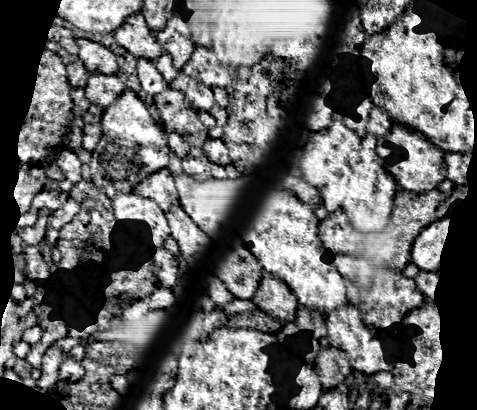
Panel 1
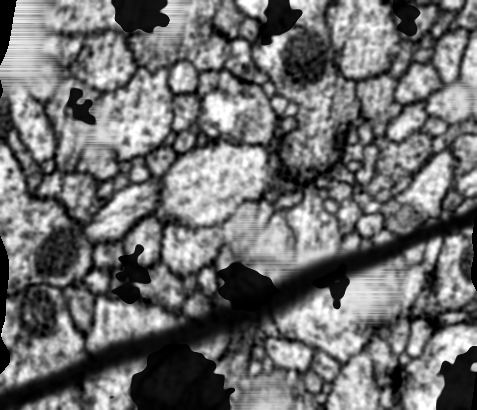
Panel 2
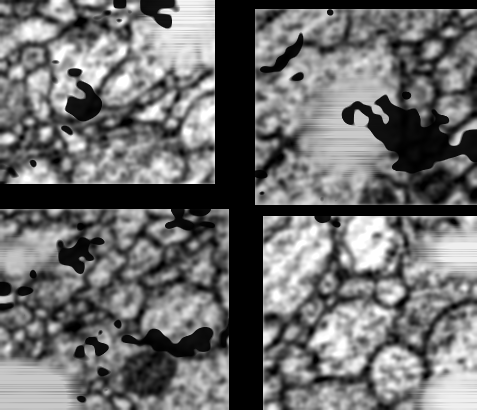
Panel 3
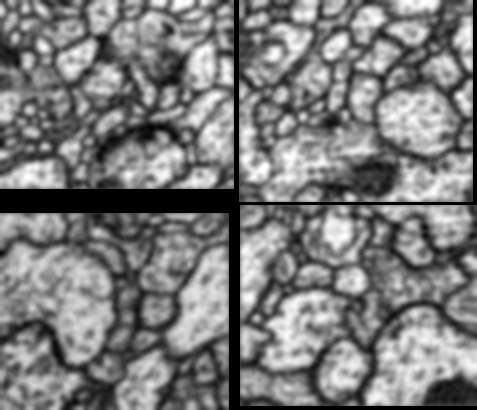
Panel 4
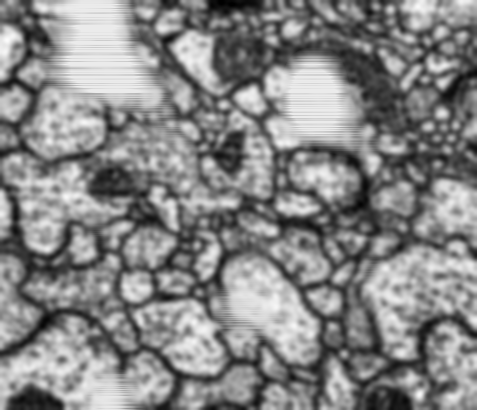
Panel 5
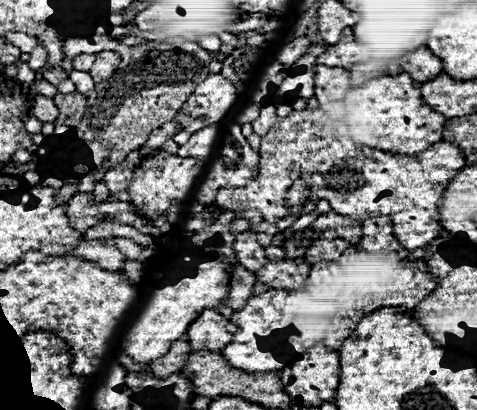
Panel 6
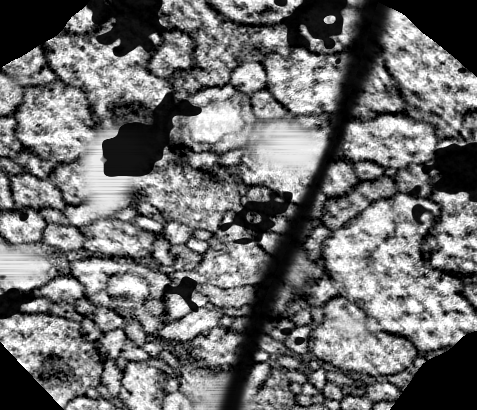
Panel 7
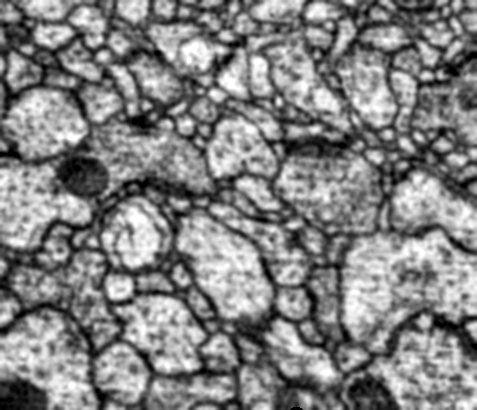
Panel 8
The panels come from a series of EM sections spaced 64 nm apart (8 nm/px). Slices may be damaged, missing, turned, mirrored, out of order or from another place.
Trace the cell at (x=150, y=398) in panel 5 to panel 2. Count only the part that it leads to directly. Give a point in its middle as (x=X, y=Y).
(x=104, y=62)

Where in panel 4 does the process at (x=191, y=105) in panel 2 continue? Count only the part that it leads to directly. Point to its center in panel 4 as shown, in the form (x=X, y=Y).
(x=309, y=275)

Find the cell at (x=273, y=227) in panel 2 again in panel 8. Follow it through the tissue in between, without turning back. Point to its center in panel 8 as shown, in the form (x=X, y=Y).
(x=259, y=191)

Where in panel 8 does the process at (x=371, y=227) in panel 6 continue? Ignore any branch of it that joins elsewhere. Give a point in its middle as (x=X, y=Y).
(x=57, y=252)

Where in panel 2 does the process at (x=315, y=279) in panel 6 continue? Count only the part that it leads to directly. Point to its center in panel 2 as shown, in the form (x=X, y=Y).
(x=181, y=78)

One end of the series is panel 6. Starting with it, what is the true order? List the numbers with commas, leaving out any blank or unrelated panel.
6, 5, 1, 4, 7, 8, 3, 2

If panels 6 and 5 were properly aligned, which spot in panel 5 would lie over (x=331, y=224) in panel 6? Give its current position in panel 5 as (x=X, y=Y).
(x=132, y=230)

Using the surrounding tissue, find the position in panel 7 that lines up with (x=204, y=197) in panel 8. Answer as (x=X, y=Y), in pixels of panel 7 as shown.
(x=236, y=197)

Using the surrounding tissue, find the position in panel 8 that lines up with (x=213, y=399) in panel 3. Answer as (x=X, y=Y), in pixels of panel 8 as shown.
(x=14, y=206)

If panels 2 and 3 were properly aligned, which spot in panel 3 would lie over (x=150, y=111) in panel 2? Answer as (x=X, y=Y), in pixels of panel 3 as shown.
(x=359, y=321)

